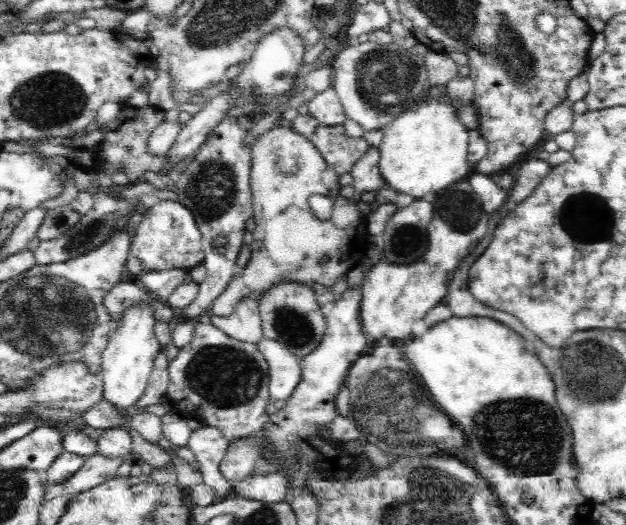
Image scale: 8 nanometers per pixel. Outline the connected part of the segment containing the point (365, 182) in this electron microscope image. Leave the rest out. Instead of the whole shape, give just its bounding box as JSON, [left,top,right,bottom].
[351,147,387,206]

